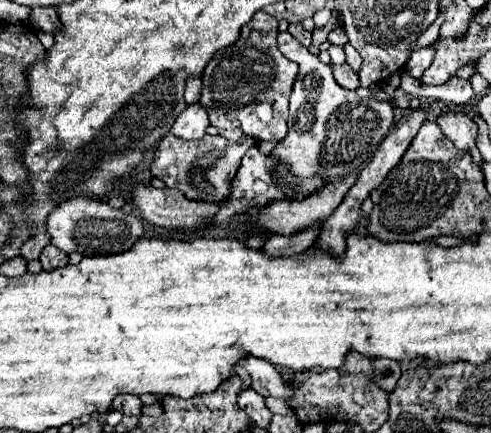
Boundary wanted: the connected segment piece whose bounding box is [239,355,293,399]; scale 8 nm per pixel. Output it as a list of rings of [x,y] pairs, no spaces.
[[[245,355],[245,359],[239,361],[239,365],[243,365],[251,379],[253,379],[253,389],[267,397],[267,395],[273,395],[273,397],[283,397],[287,399],[289,395],[293,395],[289,391],[289,385],[285,385],[285,381],[281,379],[281,375],[277,373],[277,369],[265,361],[265,359],[259,359],[259,357],[253,357],[253,355]]]

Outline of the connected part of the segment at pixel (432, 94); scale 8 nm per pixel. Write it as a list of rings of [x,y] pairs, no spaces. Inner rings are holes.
[[[451,77],[447,83],[443,83],[439,87],[431,87],[427,91],[427,95],[423,95],[423,97],[425,99],[439,99],[449,105],[463,105],[473,97],[473,89],[471,89],[469,80]]]

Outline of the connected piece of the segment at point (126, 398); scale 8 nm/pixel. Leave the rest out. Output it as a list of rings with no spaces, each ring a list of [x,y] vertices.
[[[120,394],[117,395],[112,403],[114,410],[119,410],[123,415],[135,415],[139,417],[141,415],[141,399],[137,395],[133,394]]]

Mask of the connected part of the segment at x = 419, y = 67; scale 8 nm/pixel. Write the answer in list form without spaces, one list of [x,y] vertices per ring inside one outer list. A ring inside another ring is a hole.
[[[427,45],[427,47],[415,49],[411,53],[411,57],[409,57],[407,73],[413,75],[415,79],[419,79],[423,75],[423,71],[433,63],[433,57],[435,57],[435,45]]]

